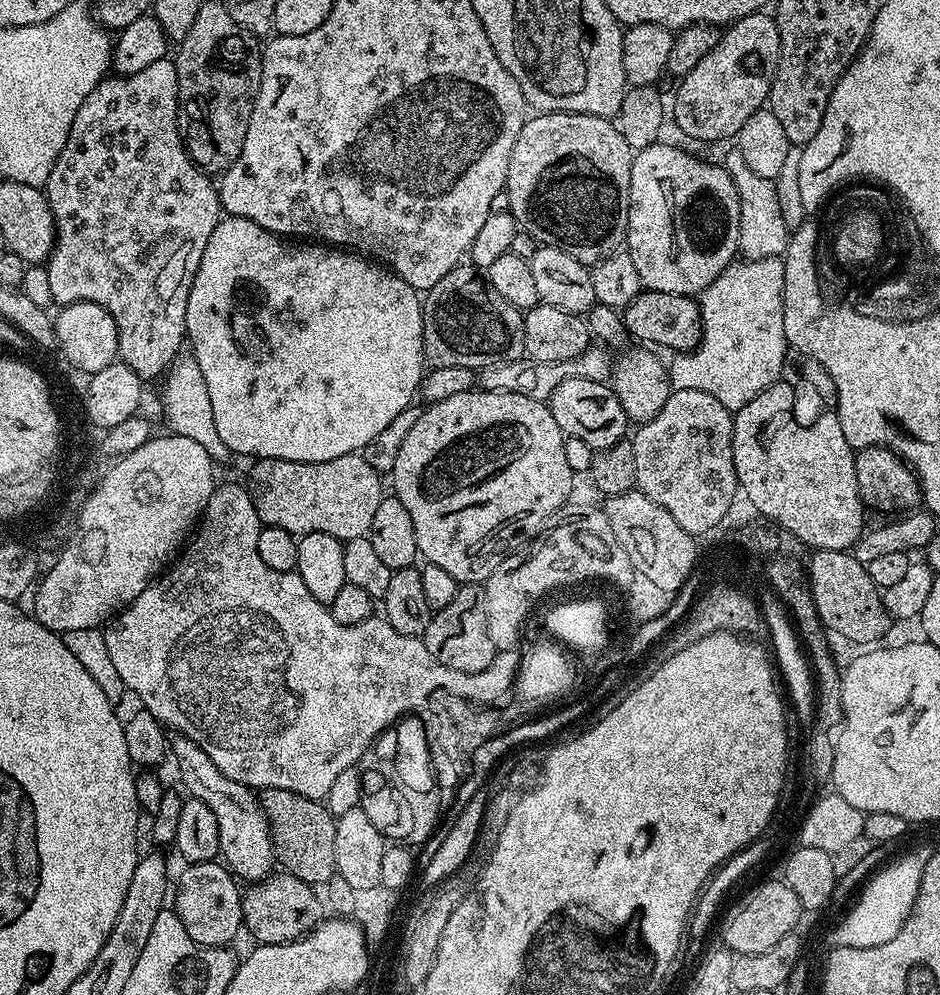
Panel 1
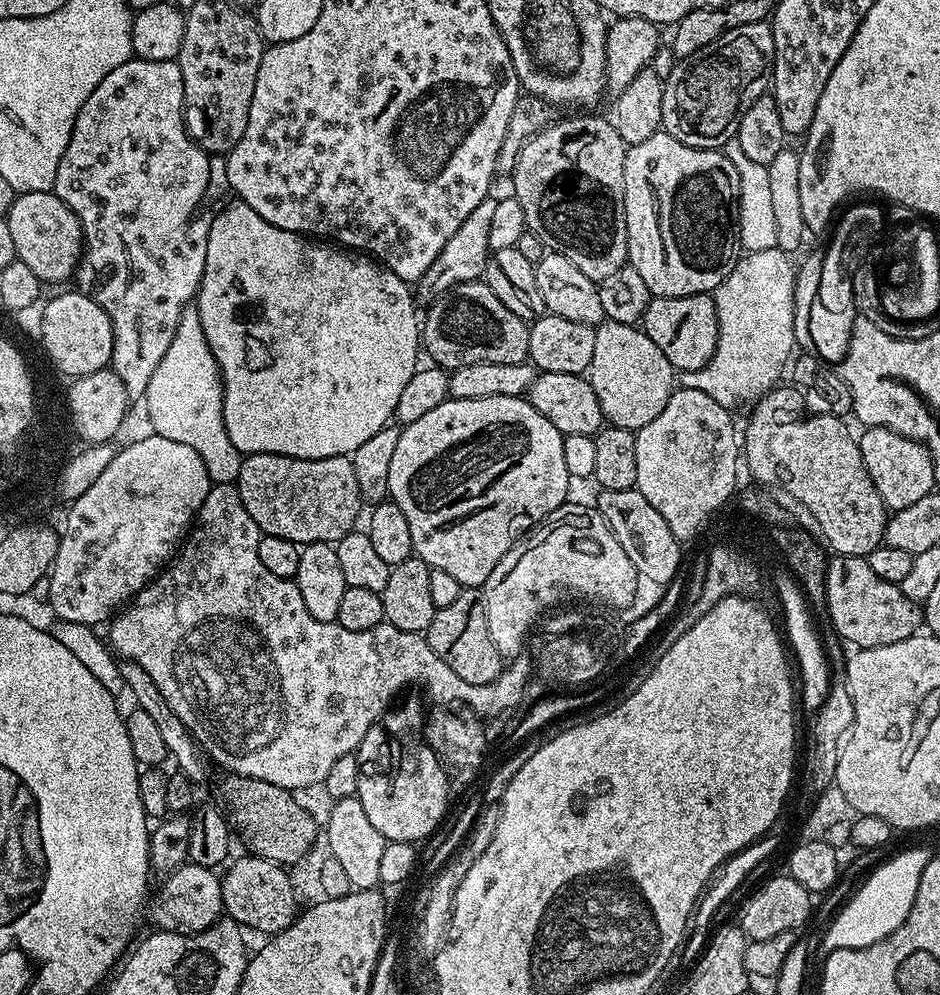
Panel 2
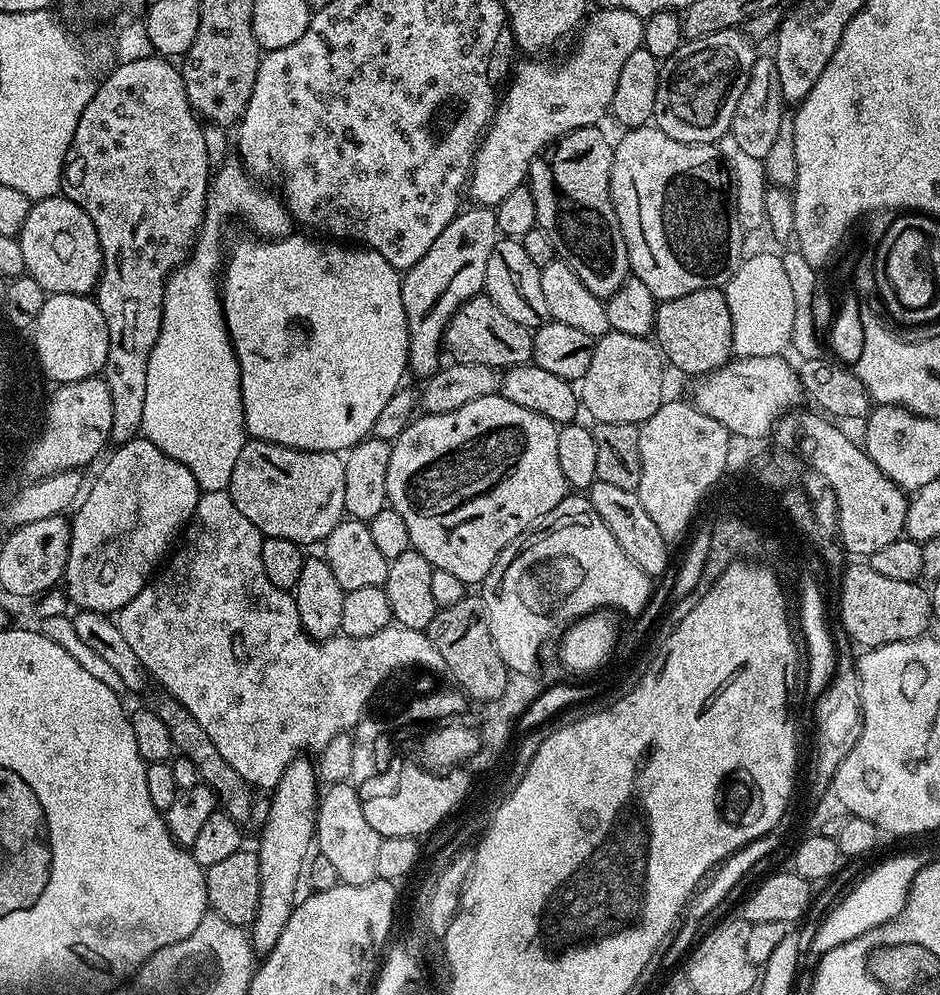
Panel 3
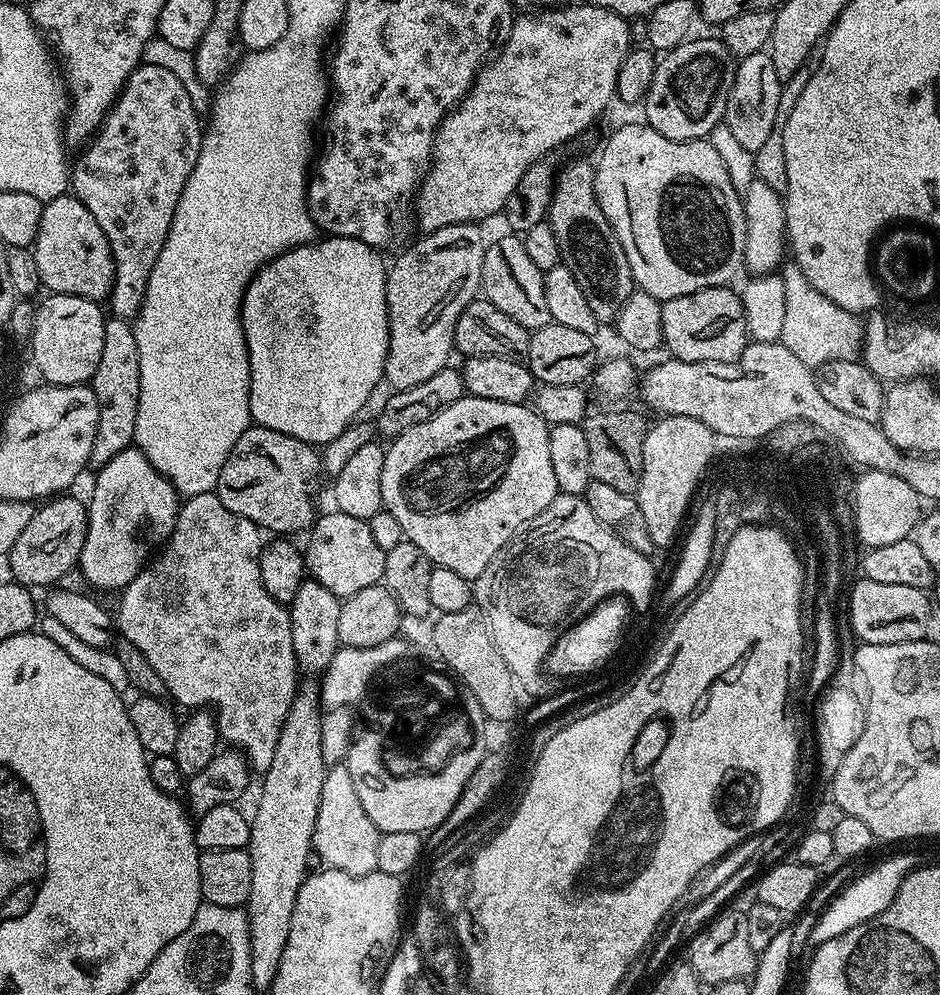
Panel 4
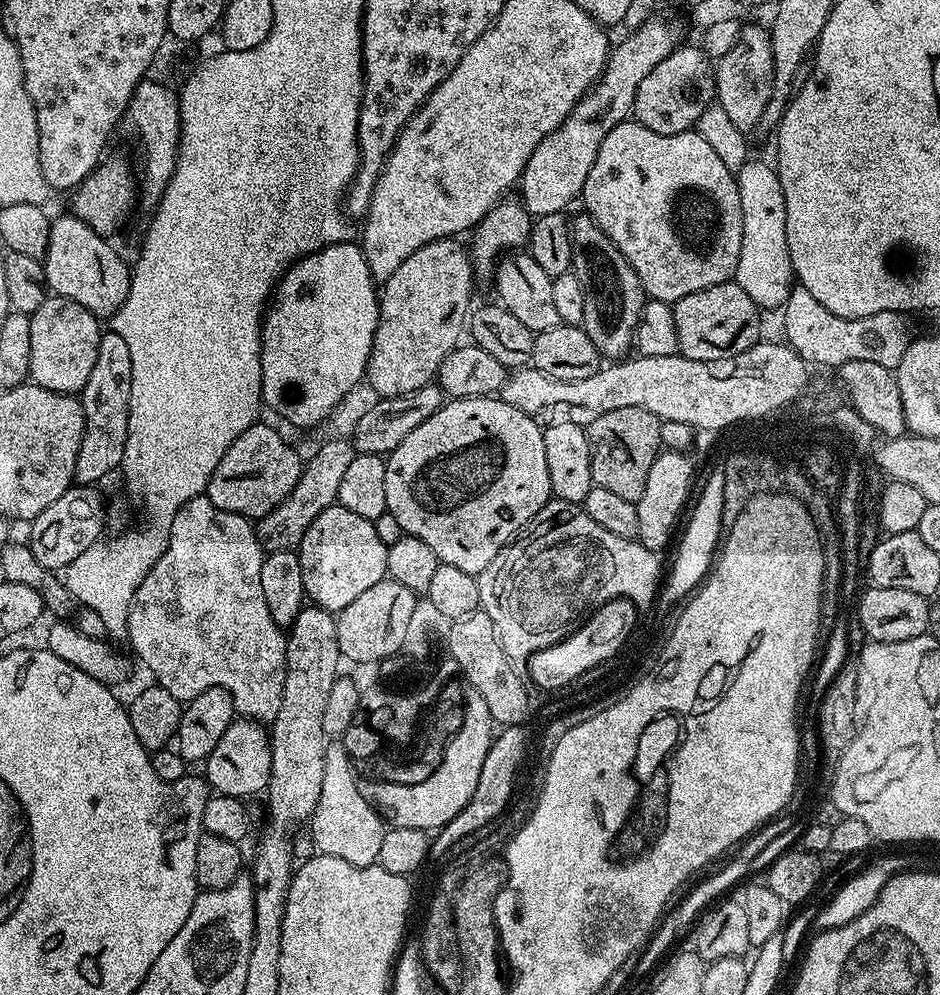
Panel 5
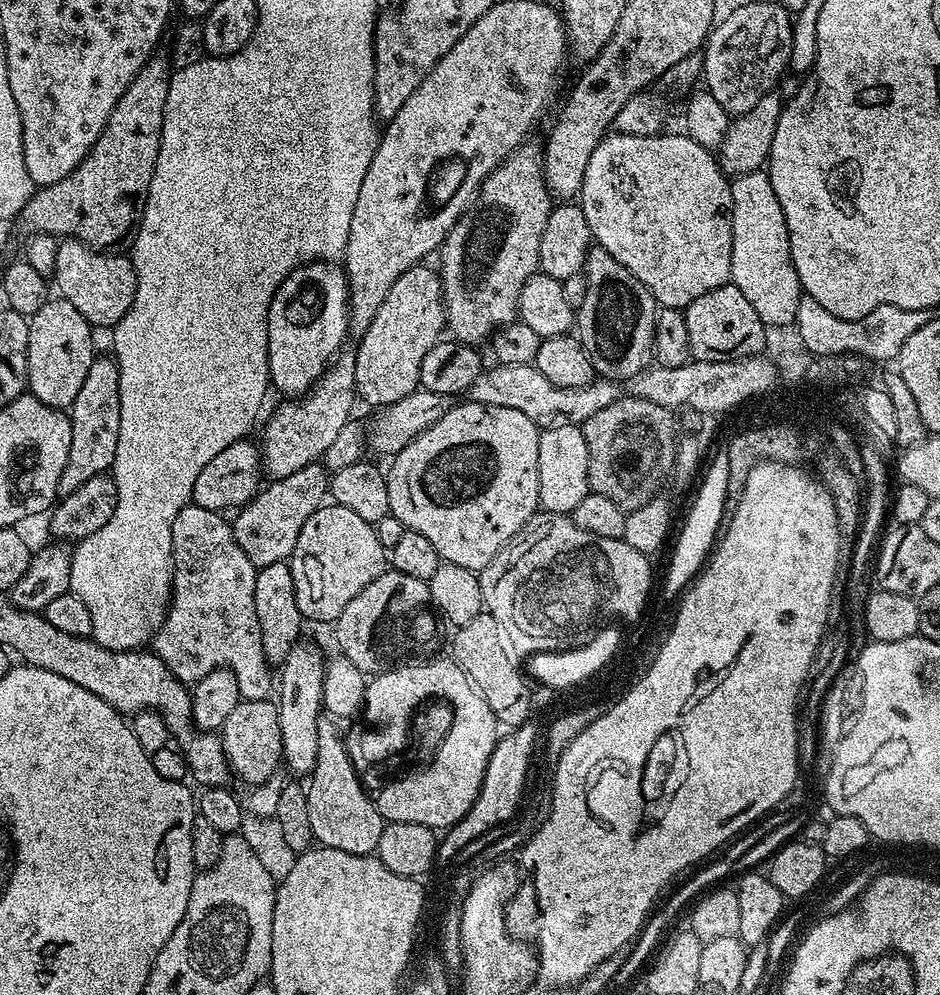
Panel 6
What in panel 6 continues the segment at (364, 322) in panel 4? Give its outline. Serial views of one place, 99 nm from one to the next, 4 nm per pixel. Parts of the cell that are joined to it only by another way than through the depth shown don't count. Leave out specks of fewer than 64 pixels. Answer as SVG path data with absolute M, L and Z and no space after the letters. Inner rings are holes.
M336 262L304 264L291 272L286 282L282 282L268 311L268 374L275 391L277 388L278 391L285 392L285 397L299 398L319 382L320 375L345 347L344 336L349 335L348 298L348 277L345 276L343 267Z

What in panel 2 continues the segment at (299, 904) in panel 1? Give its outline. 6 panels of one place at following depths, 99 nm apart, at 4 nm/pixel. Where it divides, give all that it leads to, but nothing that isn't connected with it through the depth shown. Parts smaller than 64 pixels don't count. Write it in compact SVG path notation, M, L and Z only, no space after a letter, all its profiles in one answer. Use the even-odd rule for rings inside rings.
M244 854L241 860L234 860L223 869L220 876L227 919L244 930L253 928L256 932L268 932L264 934L275 934L289 928L298 915L298 901L291 888L289 869L283 864L251 854Z

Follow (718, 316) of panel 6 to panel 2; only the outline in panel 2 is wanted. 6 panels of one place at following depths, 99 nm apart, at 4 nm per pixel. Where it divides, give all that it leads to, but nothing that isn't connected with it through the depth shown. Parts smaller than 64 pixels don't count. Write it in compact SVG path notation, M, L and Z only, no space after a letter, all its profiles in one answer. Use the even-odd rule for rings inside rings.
M707 292L689 296L653 296L644 311L642 329L666 354L677 373L698 371L714 358L718 346L716 301Z

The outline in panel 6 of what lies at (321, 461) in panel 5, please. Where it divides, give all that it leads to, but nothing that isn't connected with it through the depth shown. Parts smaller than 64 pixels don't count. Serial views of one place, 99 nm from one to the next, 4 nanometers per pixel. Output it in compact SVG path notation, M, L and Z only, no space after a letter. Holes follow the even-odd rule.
M317 462L281 480L273 479L271 483L269 488L267 485L257 493L255 499L239 509L235 513L236 520L231 521L232 533L238 546L242 546L246 558L250 558L250 562L258 570L270 566L274 562L285 562L291 557L294 542L298 542L298 534L302 534L302 526L306 526L306 518L310 518L310 514L317 512L329 495L330 473L323 463Z

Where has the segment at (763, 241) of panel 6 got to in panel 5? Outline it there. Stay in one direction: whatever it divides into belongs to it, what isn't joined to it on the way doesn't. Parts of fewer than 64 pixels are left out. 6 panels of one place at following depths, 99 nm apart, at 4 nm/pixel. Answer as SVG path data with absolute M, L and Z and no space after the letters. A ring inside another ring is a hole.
M756 158L748 159L734 174L738 186L738 198L742 202L742 250L738 258L736 283L750 294L756 307L763 310L768 308L783 308L788 295L794 287L790 250L786 246L786 198L782 194L780 175L771 163Z

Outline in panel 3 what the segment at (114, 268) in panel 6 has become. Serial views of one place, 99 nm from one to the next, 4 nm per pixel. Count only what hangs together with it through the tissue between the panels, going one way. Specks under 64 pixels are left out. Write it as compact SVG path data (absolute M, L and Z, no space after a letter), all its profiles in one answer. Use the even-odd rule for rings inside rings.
M61 194L35 201L30 214L26 214L26 222L22 222L18 239L25 273L34 277L44 292L86 296L99 284L104 255L98 242L98 230L94 230L90 214L67 196Z

